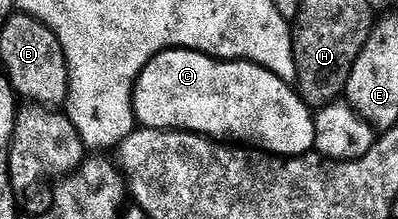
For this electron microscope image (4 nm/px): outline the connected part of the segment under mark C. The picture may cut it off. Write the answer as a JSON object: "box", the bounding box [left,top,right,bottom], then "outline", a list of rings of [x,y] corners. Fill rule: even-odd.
{"box":[132,49,316,157],"outline":[[[173,49],[155,55],[136,78],[132,93],[132,112],[136,115],[137,124],[144,129],[190,131],[193,135],[266,151],[269,155],[304,157],[316,145],[313,112],[289,84],[256,63],[221,61],[213,59],[211,55],[203,55],[200,51]]]}

